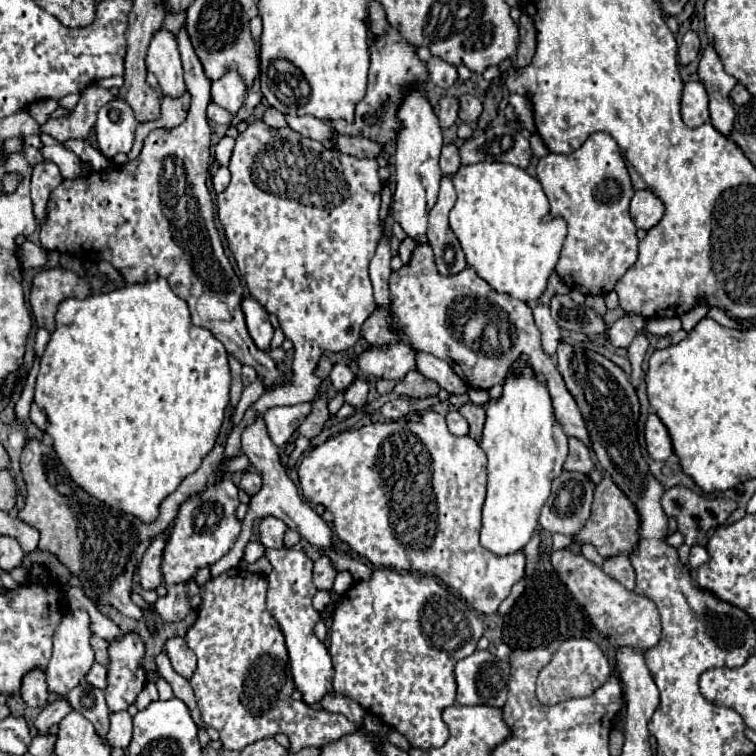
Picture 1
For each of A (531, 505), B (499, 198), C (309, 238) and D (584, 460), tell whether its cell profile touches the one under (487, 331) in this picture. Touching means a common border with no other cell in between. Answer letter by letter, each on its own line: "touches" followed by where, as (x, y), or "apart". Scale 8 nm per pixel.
A: touches (553, 411)
B: touches (492, 286)
C: touches (364, 320)
D: touches (579, 439)

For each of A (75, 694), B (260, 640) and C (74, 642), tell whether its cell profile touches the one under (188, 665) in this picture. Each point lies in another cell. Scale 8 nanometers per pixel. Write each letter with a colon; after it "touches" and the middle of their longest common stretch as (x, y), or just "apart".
A: apart
B: touches (194, 654)
C: apart

